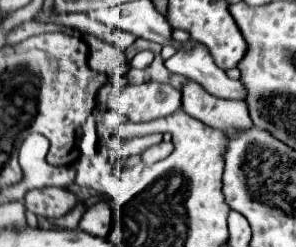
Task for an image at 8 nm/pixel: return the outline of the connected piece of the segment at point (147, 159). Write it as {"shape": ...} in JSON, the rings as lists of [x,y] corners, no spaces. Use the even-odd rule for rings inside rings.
{"shape":[[[161,141],[159,145],[155,145],[155,147],[149,147],[147,151],[143,151],[143,163],[145,165],[151,165],[151,163],[155,163],[155,161],[161,161],[161,159],[165,159],[167,155],[171,155],[173,153],[173,143],[165,143],[165,141]]]}

